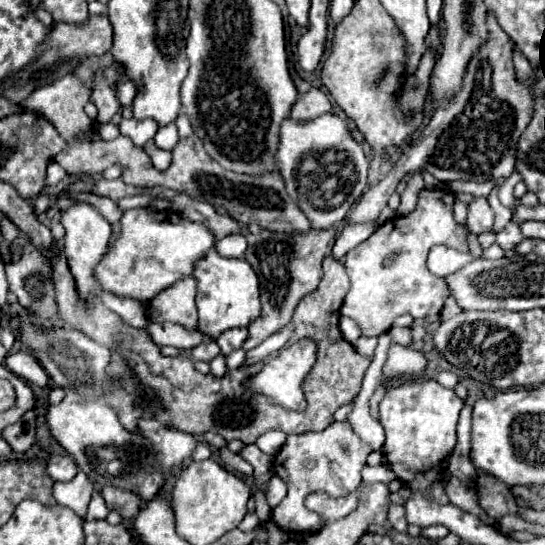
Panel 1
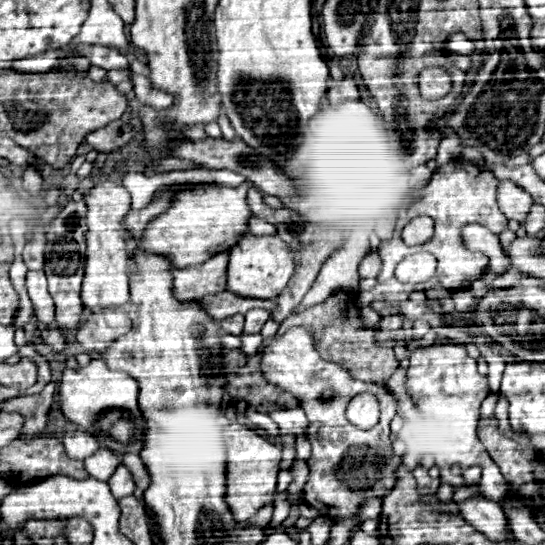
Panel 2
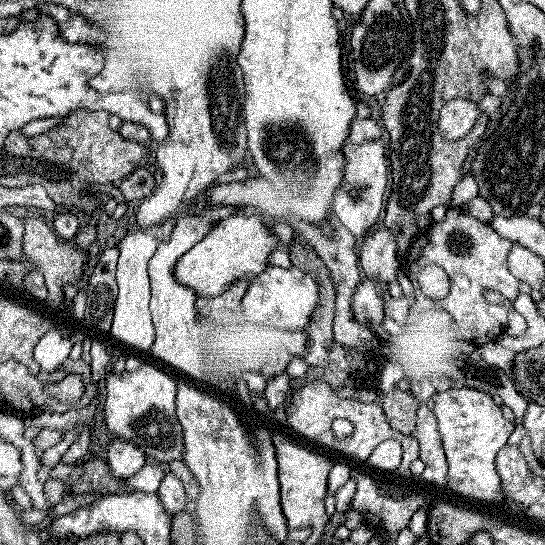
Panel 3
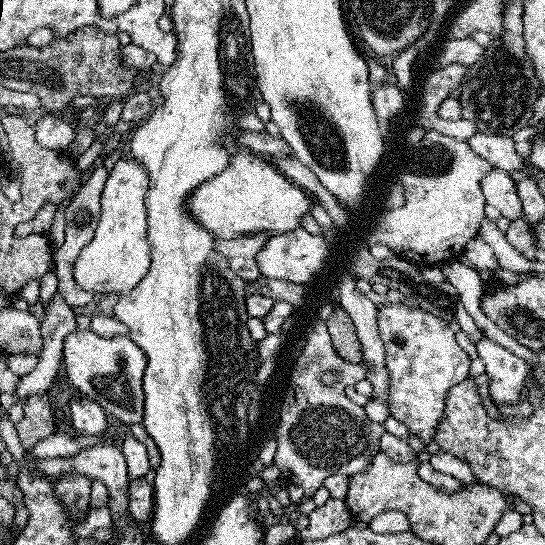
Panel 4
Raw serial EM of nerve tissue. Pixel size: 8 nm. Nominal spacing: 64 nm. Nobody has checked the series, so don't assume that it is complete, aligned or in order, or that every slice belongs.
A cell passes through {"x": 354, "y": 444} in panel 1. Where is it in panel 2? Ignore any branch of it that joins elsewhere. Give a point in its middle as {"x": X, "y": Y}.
{"x": 348, "y": 464}

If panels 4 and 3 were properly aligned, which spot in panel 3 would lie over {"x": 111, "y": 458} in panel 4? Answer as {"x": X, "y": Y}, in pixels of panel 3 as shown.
{"x": 146, "y": 499}

